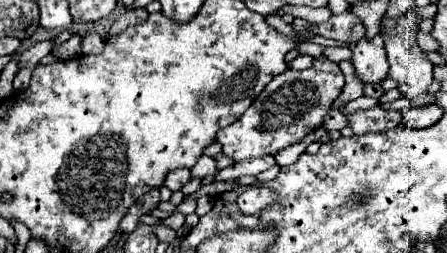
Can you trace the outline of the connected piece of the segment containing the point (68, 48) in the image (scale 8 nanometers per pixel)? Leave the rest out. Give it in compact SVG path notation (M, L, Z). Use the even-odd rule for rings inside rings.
M72 32L72 38L68 42L64 42L62 46L58 46L54 50L54 54L60 58L60 60L70 60L74 56L78 56L78 44L80 44L80 34L78 32Z

